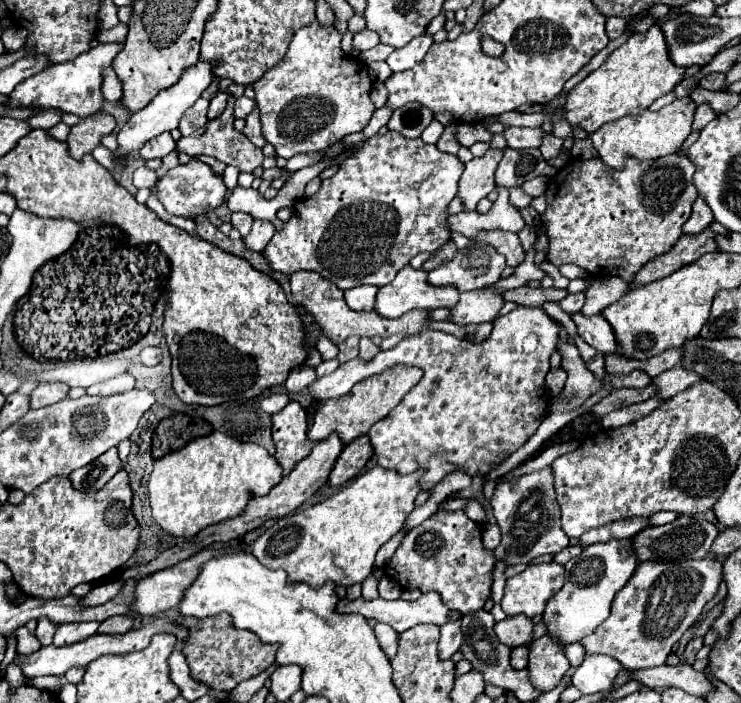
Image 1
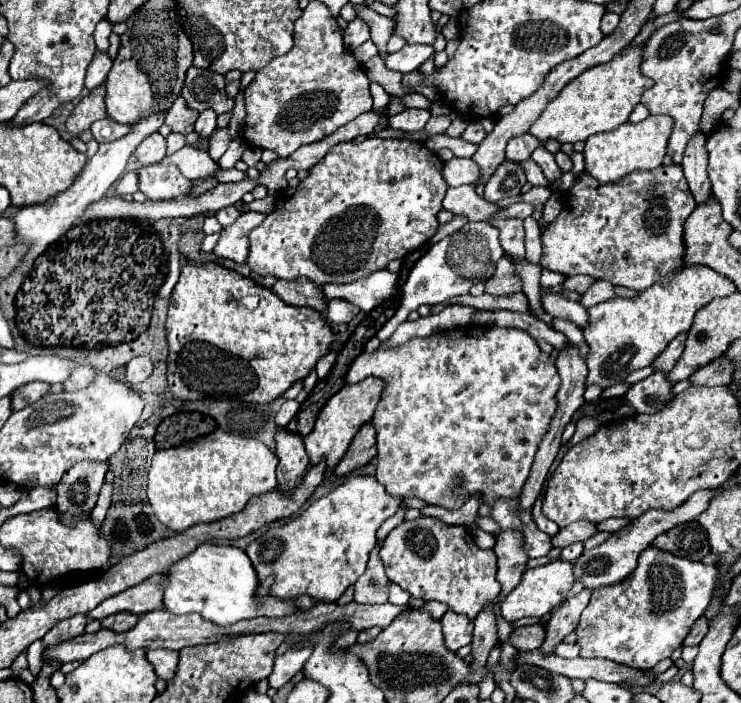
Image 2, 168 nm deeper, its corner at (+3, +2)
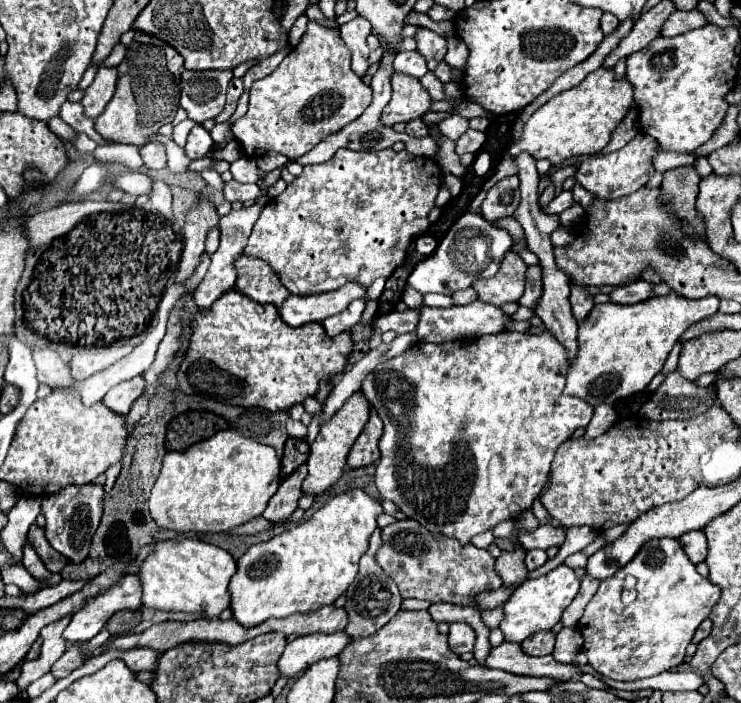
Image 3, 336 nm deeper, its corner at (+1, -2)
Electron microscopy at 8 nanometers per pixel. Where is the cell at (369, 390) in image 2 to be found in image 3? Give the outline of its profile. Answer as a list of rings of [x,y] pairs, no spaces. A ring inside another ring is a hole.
[[[360,392],[360,394],[354,394],[348,402],[344,402],[340,412],[334,414],[334,418],[330,418],[330,422],[326,422],[326,426],[320,428],[318,438],[310,446],[310,458],[306,462],[308,476],[306,476],[304,486],[302,486],[304,494],[310,494],[310,496],[322,494],[324,490],[328,490],[330,486],[334,486],[338,482],[338,478],[344,472],[348,452],[350,452],[352,444],[356,442],[356,438],[360,436],[364,424],[368,422],[368,414],[370,414],[370,404],[364,398],[364,394]]]

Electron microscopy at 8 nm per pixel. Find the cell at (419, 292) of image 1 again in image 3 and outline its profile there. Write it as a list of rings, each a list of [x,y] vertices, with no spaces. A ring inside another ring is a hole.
[[[350,284],[350,286],[342,286],[342,290],[334,290],[330,294],[312,294],[312,296],[288,296],[286,302],[282,302],[278,306],[278,314],[280,318],[288,324],[288,326],[302,326],[302,324],[310,324],[310,322],[322,322],[328,316],[334,316],[342,310],[346,310],[346,306],[356,300],[366,296],[366,288],[358,286],[358,284]]]

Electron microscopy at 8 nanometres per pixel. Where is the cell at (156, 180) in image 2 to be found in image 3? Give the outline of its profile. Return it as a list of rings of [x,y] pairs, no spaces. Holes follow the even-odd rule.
[[[122,172],[122,174],[114,176],[112,184],[114,184],[114,188],[118,188],[126,194],[140,196],[140,194],[150,194],[152,178],[148,174],[142,174],[142,172]]]

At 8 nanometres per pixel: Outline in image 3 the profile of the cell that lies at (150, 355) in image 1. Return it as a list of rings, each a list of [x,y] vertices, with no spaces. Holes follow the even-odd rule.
[[[140,376],[126,380],[126,382],[114,386],[112,390],[108,390],[108,394],[102,398],[102,402],[106,406],[110,406],[110,410],[114,414],[126,414],[126,410],[130,410],[130,402],[134,402],[134,398],[138,398],[138,390],[142,390]]]

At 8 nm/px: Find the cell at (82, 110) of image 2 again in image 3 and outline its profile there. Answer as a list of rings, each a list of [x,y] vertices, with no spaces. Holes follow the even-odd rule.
[[[98,66],[96,78],[94,82],[86,88],[84,98],[82,98],[82,106],[84,106],[84,114],[88,118],[98,118],[106,104],[110,102],[110,98],[114,96],[116,90],[116,80],[118,80],[118,72],[114,66]]]

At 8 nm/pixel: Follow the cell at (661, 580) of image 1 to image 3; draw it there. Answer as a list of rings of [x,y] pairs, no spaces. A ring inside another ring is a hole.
[[[652,538],[612,578],[602,580],[598,592],[586,604],[578,624],[580,634],[584,638],[582,652],[588,656],[590,666],[598,674],[608,676],[612,680],[632,682],[672,670],[682,664],[686,656],[686,646],[692,642],[698,624],[708,618],[718,598],[718,586],[714,586],[708,578],[702,578],[696,572],[696,566],[688,560],[678,538]]]

